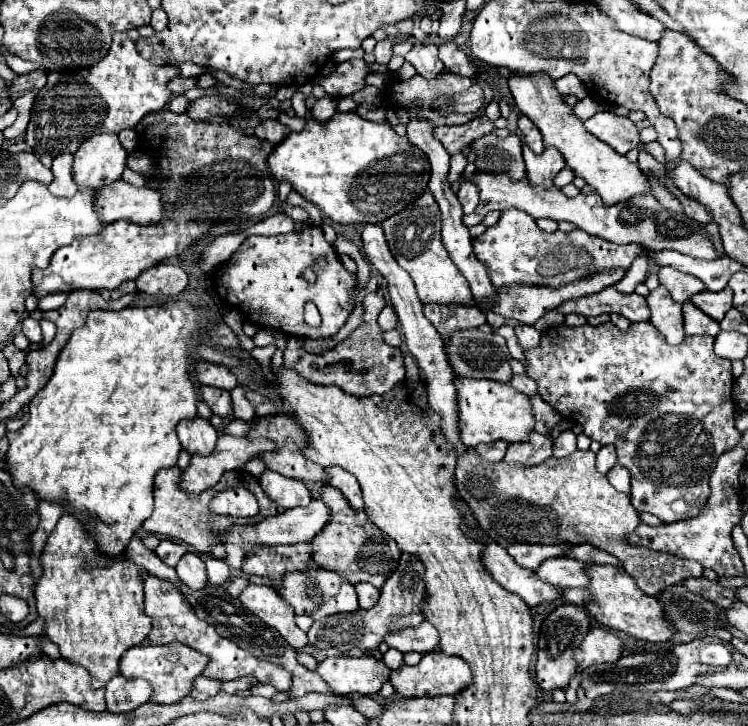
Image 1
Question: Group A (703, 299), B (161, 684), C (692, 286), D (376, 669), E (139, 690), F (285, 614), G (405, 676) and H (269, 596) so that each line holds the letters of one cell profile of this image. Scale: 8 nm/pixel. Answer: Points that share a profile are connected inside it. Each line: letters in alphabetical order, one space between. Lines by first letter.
A
B
C
D
E
F H
G

